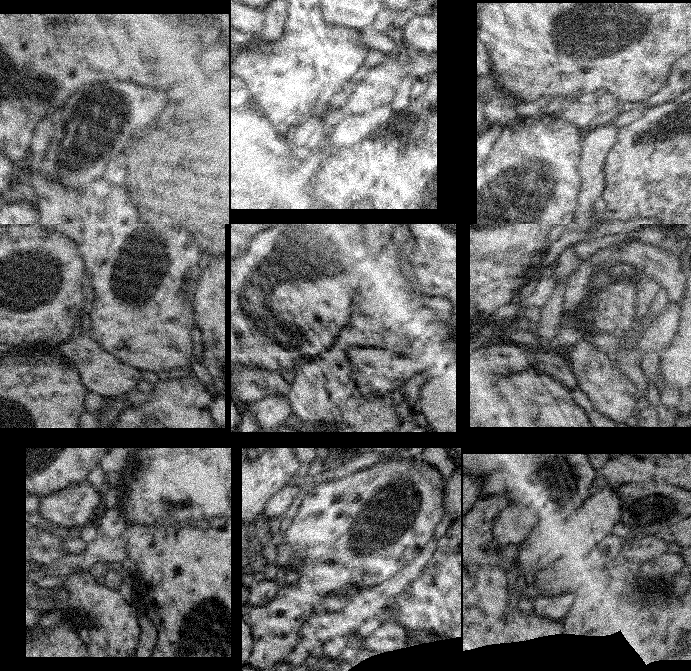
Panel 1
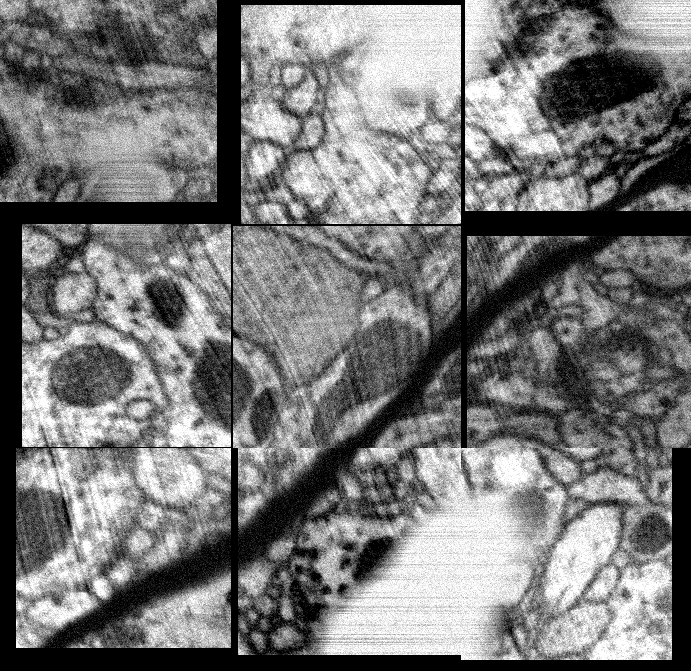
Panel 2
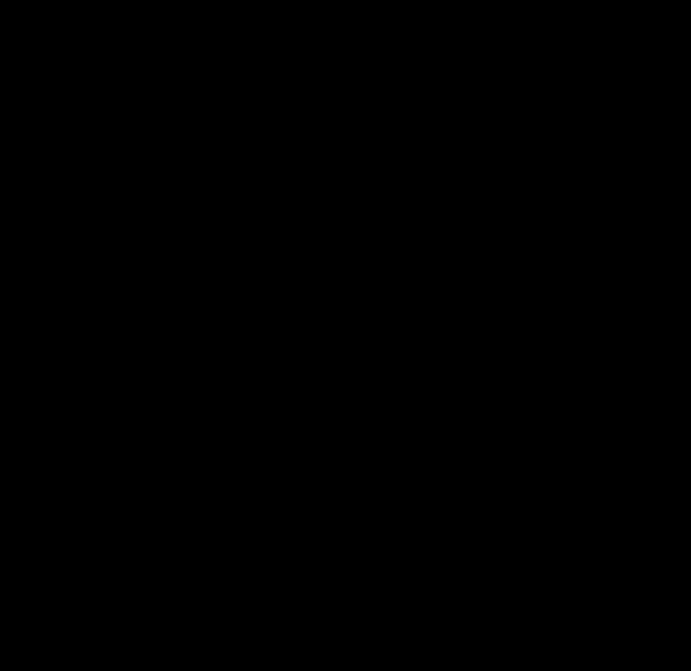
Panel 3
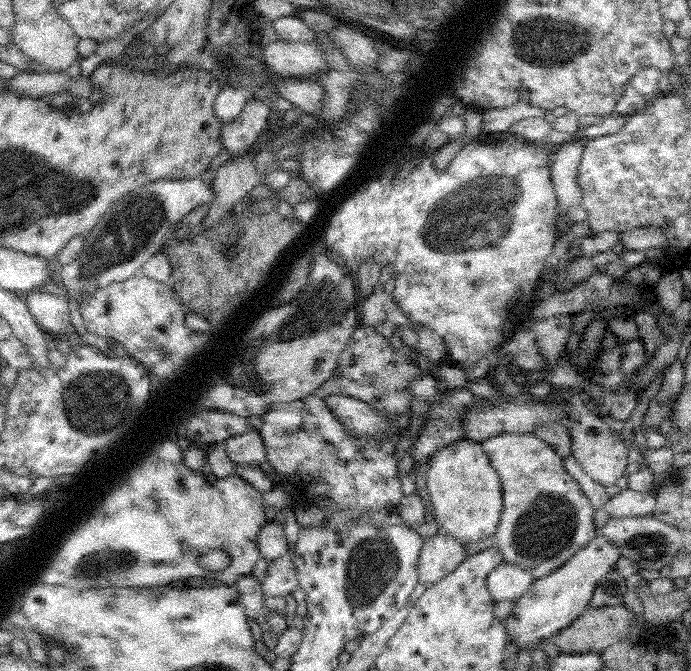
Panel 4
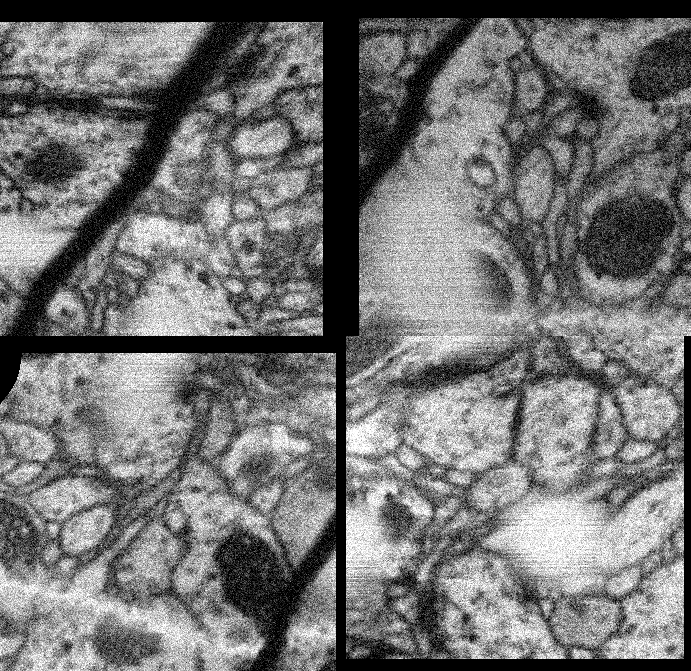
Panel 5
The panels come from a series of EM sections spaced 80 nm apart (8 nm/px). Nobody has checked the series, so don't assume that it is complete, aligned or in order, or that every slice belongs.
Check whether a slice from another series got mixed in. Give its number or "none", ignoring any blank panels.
none

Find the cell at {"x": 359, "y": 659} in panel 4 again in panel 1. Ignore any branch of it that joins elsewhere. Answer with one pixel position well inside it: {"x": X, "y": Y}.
{"x": 365, "y": 604}

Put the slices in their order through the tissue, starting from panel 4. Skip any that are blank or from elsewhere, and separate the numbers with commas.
4, 1, 2, 5

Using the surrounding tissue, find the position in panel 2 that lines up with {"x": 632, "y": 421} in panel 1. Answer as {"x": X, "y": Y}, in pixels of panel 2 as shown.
{"x": 603, "y": 457}

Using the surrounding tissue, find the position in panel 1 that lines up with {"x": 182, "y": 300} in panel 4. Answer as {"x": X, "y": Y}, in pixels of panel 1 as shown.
{"x": 132, "y": 210}

